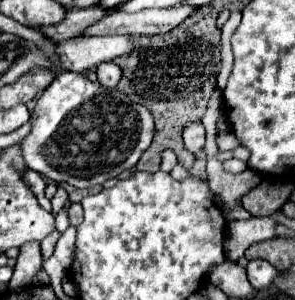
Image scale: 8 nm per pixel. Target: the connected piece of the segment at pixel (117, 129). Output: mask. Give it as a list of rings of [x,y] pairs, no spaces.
[[[59,72],[55,76],[43,96],[37,100],[31,122],[33,130],[21,142],[27,166],[53,182],[65,182],[75,188],[105,184],[107,180],[117,178],[121,172],[131,170],[153,140],[153,118],[145,106],[131,102],[119,90],[109,90],[93,84],[87,74],[79,72]]]

